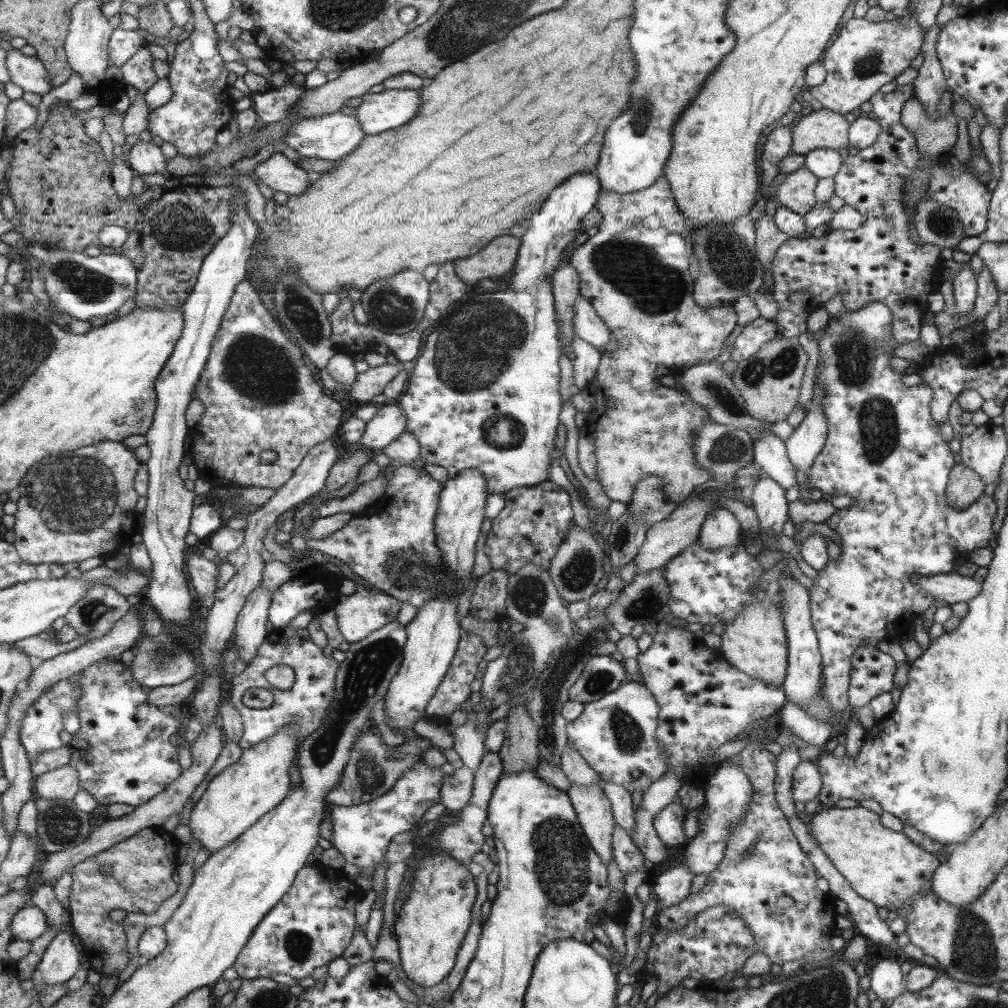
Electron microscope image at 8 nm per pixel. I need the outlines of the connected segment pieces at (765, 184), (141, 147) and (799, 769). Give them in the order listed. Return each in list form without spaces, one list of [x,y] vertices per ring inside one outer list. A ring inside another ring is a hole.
[[[787,126],[774,129],[766,136],[761,151],[761,195],[767,193],[769,185],[779,174],[777,165],[792,153],[792,131]]]
[[[137,141],[129,150],[127,158],[131,169],[139,176],[149,174],[167,174],[167,158],[163,150],[151,141]]]
[[[801,760],[792,773],[792,797],[797,802],[809,802],[820,794],[823,782],[814,761]]]

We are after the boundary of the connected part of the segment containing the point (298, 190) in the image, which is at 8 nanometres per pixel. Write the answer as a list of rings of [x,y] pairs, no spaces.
[[[275,151],[267,160],[261,162],[253,171],[259,182],[272,189],[293,197],[303,194],[311,185],[313,177],[309,172],[295,166],[285,154]]]

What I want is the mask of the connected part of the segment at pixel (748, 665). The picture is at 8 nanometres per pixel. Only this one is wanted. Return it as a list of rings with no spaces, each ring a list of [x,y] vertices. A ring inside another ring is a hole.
[[[759,599],[741,609],[739,615],[723,626],[720,638],[719,652],[733,668],[739,669],[753,680],[763,680],[771,686],[781,686],[784,683],[788,669],[787,630],[780,610],[769,599]]]

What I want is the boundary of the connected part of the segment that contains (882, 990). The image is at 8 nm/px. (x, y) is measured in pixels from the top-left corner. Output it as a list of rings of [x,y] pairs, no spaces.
[[[881,959],[872,967],[868,974],[870,978],[869,988],[875,993],[878,1000],[893,1000],[903,994],[901,982],[903,974],[899,971],[899,965],[889,959]]]

